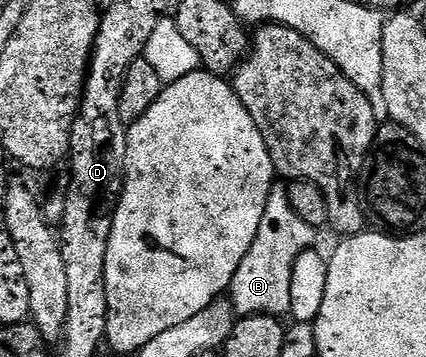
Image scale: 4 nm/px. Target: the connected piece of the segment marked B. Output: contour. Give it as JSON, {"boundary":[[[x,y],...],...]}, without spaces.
{"boundary":[[[278,182],[268,194],[268,206],[264,206],[264,218],[260,218],[260,230],[256,230],[256,242],[252,242],[252,250],[244,254],[244,262],[240,262],[240,270],[236,270],[230,283],[228,299],[239,317],[261,315],[285,317],[290,310],[292,268],[296,258],[315,243],[313,242],[316,236],[315,229],[310,228],[308,222],[304,222],[304,218],[296,214],[296,210],[292,210],[286,190],[287,185]]]}

